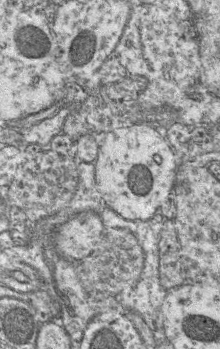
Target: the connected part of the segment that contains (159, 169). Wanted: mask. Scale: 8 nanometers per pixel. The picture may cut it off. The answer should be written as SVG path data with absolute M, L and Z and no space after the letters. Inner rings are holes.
M135 124L105 134L94 167L96 187L107 207L126 220L148 220L171 193L179 166L164 135L152 125Z

